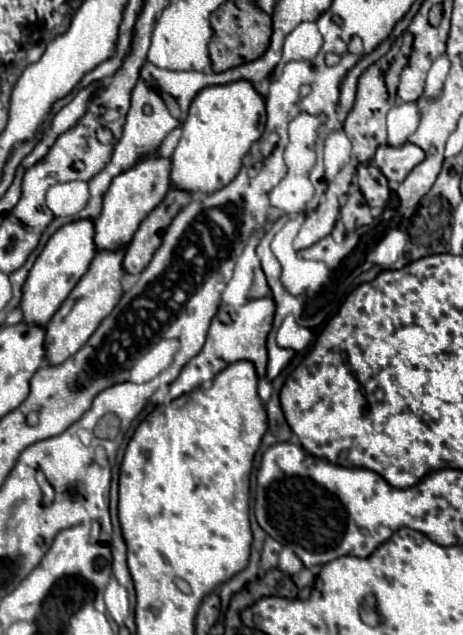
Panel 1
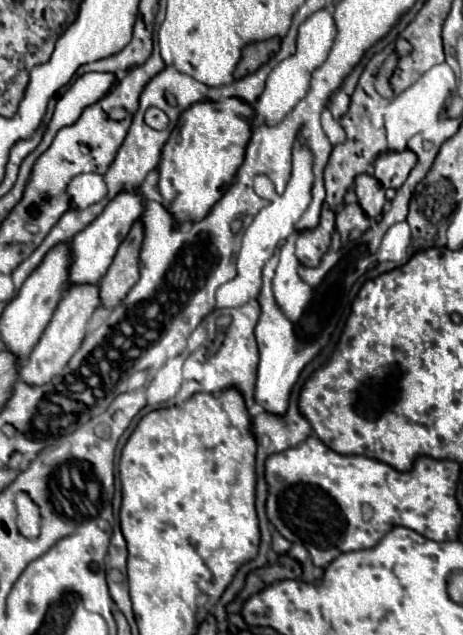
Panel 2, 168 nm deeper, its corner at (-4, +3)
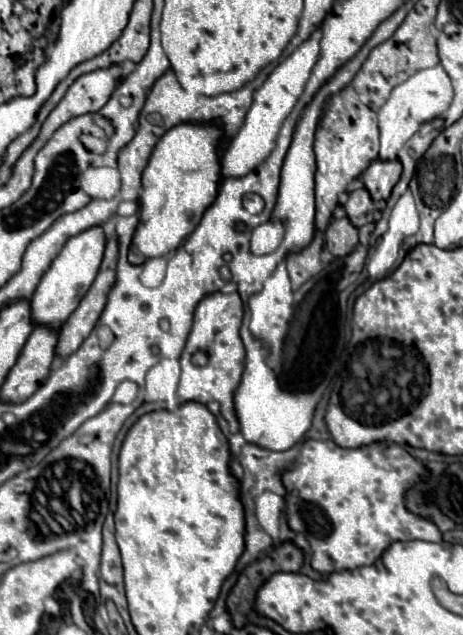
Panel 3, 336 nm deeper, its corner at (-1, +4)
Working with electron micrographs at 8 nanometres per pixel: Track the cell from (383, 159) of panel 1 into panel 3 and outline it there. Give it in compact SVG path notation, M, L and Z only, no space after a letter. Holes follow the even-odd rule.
M375 160L361 174L361 182L363 182L365 190L371 194L371 200L379 202L379 200L389 198L393 186L399 182L399 176L401 176L401 162L399 160L393 160L393 162Z

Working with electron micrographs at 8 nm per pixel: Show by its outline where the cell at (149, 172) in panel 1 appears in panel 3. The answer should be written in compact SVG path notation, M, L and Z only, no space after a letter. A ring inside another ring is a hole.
M93 226L91 230L85 230L77 234L75 238L69 238L63 250L57 254L55 262L49 266L47 274L43 274L35 294L31 296L31 322L35 326L47 326L51 330L59 330L63 322L69 318L69 314L79 306L83 294L89 290L91 282L95 280L95 274L101 266L105 250L105 234L101 226Z

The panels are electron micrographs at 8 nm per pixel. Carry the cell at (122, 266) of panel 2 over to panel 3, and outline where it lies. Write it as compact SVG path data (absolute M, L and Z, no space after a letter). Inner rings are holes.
M113 236L105 244L103 262L101 262L101 268L99 268L97 278L93 280L89 292L79 302L77 310L61 326L59 342L55 346L55 354L59 358L71 356L95 328L95 324L105 308L107 292L115 284L115 264L117 264L117 238Z

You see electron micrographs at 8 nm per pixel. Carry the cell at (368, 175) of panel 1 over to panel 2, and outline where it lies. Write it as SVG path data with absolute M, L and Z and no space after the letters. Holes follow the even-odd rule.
M366 173L358 175L356 177L356 195L358 195L358 203L362 205L368 217L376 217L382 213L382 207L386 203L386 189L382 187L382 183L378 183L376 177L366 175Z

